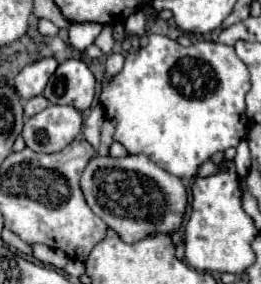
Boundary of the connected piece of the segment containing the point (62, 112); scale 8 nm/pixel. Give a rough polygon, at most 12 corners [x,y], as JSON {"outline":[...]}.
{"outline":[[49,105],[27,119],[31,151],[57,153],[81,133],[75,107]]}

